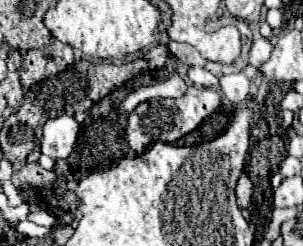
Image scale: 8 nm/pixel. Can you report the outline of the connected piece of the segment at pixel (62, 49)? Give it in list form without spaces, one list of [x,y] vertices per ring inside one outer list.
[[[51,38],[49,46],[39,50],[27,50],[21,66],[21,84],[31,86],[49,76],[63,72],[73,62],[73,48],[69,44]]]

